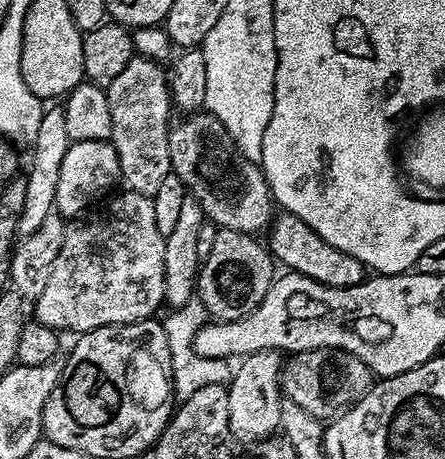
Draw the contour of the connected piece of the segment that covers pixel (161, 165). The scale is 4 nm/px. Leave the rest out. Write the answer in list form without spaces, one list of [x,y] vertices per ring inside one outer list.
[[[135,55],[105,90],[111,108],[111,142],[119,155],[122,180],[126,181],[130,192],[153,197],[171,171],[169,113],[173,111],[173,104],[166,72],[149,57]]]

